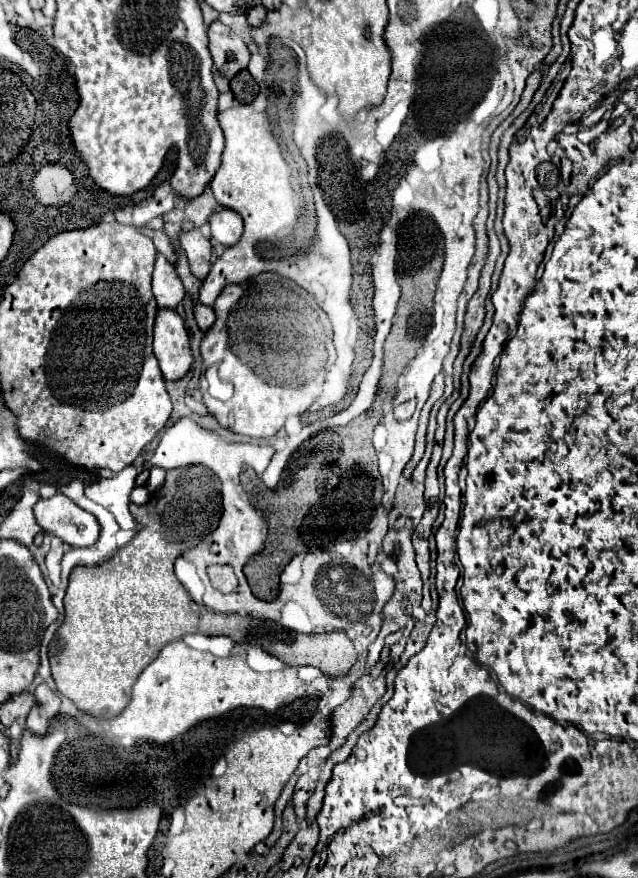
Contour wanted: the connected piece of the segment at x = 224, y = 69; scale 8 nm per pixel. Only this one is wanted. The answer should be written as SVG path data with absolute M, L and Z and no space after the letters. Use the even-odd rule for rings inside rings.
M212 22L208 28L208 48L214 60L214 66L220 70L222 76L226 76L228 80L234 78L242 68L248 66L250 60L250 52L244 44L244 40L230 30L228 26L224 26L222 22Z

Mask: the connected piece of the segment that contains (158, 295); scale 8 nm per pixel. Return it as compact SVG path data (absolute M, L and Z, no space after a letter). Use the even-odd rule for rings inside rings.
M162 254L156 256L154 274L152 274L152 292L160 308L176 308L186 296L174 266Z

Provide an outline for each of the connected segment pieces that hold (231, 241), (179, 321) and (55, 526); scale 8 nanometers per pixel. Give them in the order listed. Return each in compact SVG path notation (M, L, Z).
M220 208L212 214L210 218L210 228L212 228L212 238L218 240L224 246L234 246L240 236L242 236L242 218L234 210Z
M158 308L154 324L154 356L158 358L166 380L182 378L194 360L184 318L176 310Z
M64 494L38 500L34 506L34 516L46 532L58 536L70 546L90 546L98 540L100 526L96 518L78 508Z

